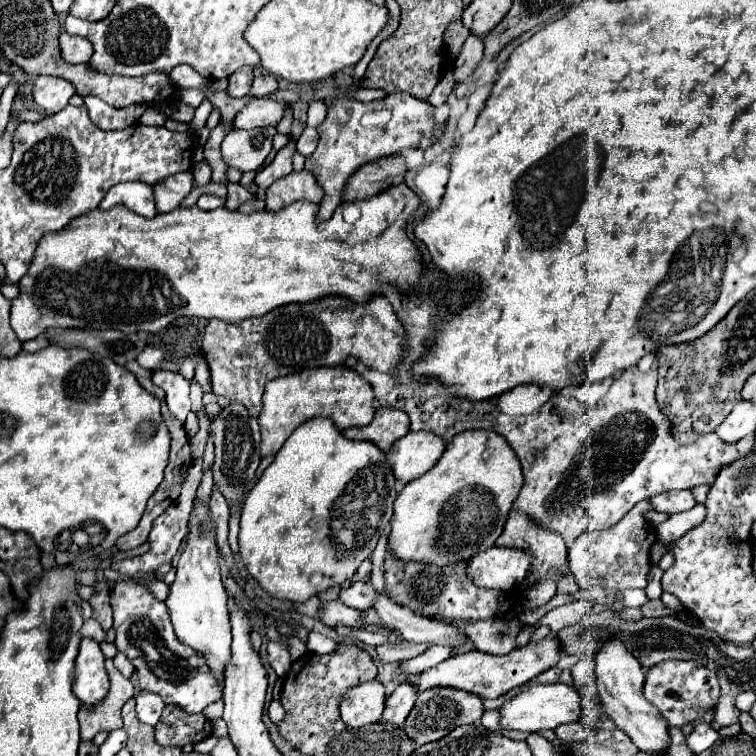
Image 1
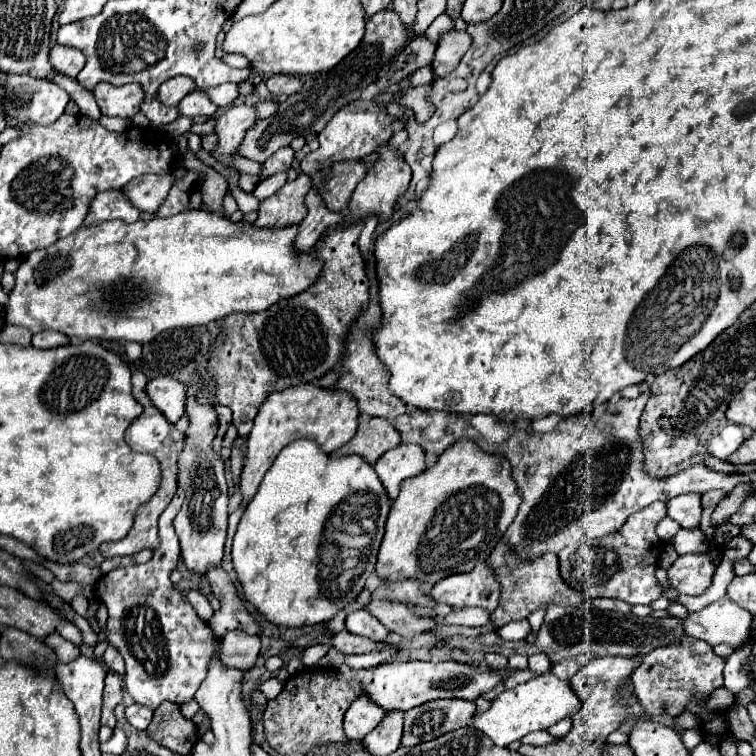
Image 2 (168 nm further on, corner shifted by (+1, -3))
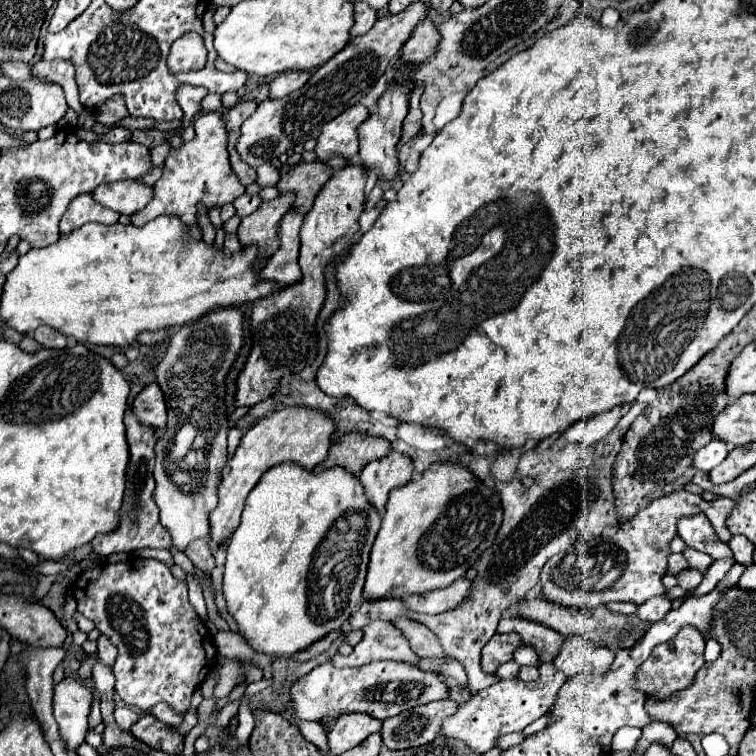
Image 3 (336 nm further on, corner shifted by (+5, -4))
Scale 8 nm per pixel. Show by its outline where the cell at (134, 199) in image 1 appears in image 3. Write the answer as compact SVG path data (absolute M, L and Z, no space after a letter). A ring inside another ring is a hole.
M79 195L77 199L71 201L67 213L63 215L59 227L61 233L71 233L73 229L79 229L81 225L85 225L87 221L95 221L95 223L103 223L103 225L113 225L119 221L119 213L99 207L99 203L95 203L93 195Z

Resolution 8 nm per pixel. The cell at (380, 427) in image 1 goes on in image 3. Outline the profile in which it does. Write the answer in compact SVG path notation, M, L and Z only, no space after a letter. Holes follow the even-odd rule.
M347 433L339 437L333 447L329 449L327 459L317 467L317 471L341 465L349 469L353 475L359 475L359 471L373 459L379 459L391 451L391 443L383 437L371 437L361 433Z

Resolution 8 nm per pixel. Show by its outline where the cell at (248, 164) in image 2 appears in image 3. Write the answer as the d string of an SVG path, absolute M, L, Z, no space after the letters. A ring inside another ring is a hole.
M263 163L257 167L257 183L261 187L267 187L267 185L277 185L281 179L281 171L277 167L273 167L271 163Z

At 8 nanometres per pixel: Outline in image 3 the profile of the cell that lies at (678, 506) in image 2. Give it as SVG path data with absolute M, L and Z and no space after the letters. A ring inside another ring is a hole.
M697 513L693 517L679 519L677 533L687 543L687 547L703 551L703 553L711 555L715 561L717 559L729 559L729 557L733 557L729 545L717 539L717 535L715 535L709 519L703 517L701 513Z

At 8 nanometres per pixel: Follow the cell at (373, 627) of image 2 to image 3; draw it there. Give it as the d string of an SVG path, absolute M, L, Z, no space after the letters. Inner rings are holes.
M375 621L363 627L363 639L353 647L351 655L335 655L330 662L337 667L361 667L371 661L393 659L415 665L417 655L409 649L407 639L387 621Z

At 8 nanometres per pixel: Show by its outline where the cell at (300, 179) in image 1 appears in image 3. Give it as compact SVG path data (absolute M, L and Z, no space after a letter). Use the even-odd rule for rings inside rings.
M281 193L279 197L261 203L257 211L247 215L237 229L241 245L245 247L257 243L263 257L273 255L279 249L279 223L283 215L291 209L293 201L295 193Z

